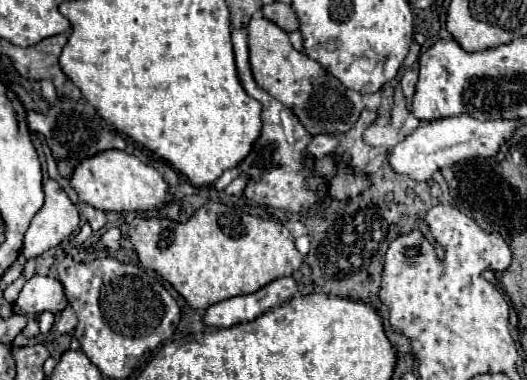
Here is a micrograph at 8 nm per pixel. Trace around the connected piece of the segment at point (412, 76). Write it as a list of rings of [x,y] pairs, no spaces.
[[[407,69],[405,75],[403,75],[403,79],[401,79],[401,87],[403,87],[403,93],[405,93],[407,101],[411,101],[413,93],[415,93],[417,79],[419,79],[419,77],[417,77],[417,71],[413,71],[413,69]]]

